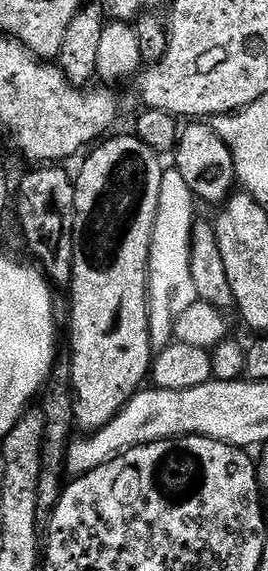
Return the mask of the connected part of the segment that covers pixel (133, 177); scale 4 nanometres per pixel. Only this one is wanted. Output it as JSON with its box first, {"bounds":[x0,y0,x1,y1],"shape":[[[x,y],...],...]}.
{"bounds":[69,133,165,432],"shape":[[[129,133],[129,135],[121,135],[120,138],[110,138],[100,141],[90,151],[92,154],[84,160],[79,174],[74,175],[75,223],[73,224],[73,276],[69,287],[69,293],[71,293],[71,355],[69,355],[69,361],[71,388],[75,396],[75,421],[78,429],[83,432],[100,430],[102,426],[109,424],[109,420],[113,420],[113,416],[121,412],[121,408],[125,408],[128,400],[139,393],[141,387],[148,381],[153,361],[153,347],[149,332],[149,308],[147,307],[147,265],[151,255],[151,233],[157,220],[157,204],[161,196],[161,176],[165,166],[164,163],[159,163],[160,155],[136,136]]]}

